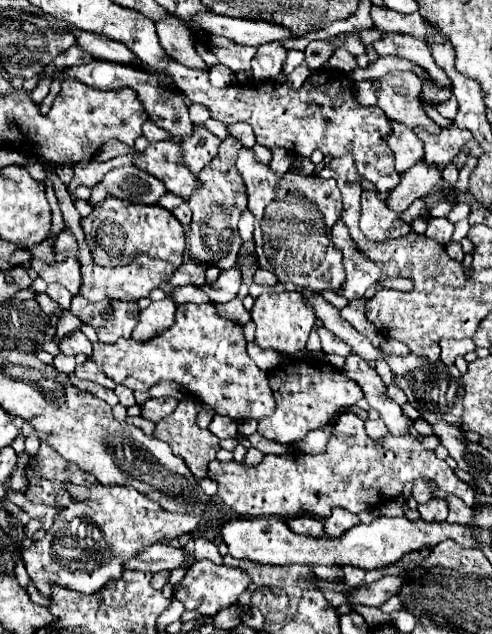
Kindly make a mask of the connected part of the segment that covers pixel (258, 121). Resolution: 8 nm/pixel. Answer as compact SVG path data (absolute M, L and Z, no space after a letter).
M174 60L168 62L166 74L190 102L206 106L214 120L226 124L248 122L254 128L256 142L266 148L278 146L294 156L310 156L318 148L330 156L350 152L360 176L370 180L378 192L392 192L400 182L400 176L394 170L394 156L388 146L392 122L384 116L384 112L380 112L380 108L360 106L354 96L352 80L340 70L326 68L322 72L312 72L298 90L292 90L290 84L278 82L214 88L208 80L208 72L184 68Z

